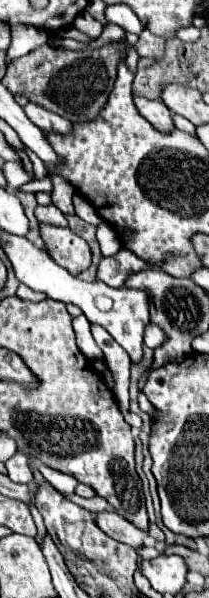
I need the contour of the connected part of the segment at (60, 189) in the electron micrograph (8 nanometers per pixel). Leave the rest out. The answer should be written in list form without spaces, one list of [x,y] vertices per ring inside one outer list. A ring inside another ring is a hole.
[[[53,175],[51,179],[53,179],[53,193],[51,193],[51,197],[53,197],[53,205],[55,205],[57,209],[61,209],[65,215],[73,215],[75,211],[73,211],[71,195],[75,193],[75,189],[69,187],[69,183],[67,183],[65,179],[57,177],[57,175]]]

